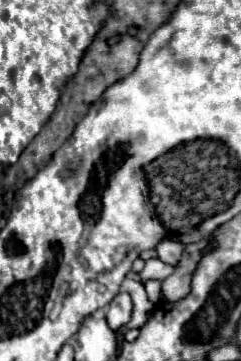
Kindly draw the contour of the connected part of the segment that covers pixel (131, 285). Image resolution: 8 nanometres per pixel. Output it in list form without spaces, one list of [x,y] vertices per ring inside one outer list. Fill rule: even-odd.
[[[125,278],[125,282],[121,284],[121,290],[129,292],[131,300],[133,300],[133,314],[131,314],[131,320],[129,320],[127,328],[141,328],[149,320],[149,316],[153,312],[153,304],[149,302],[149,298],[145,294],[143,284],[139,280]]]

